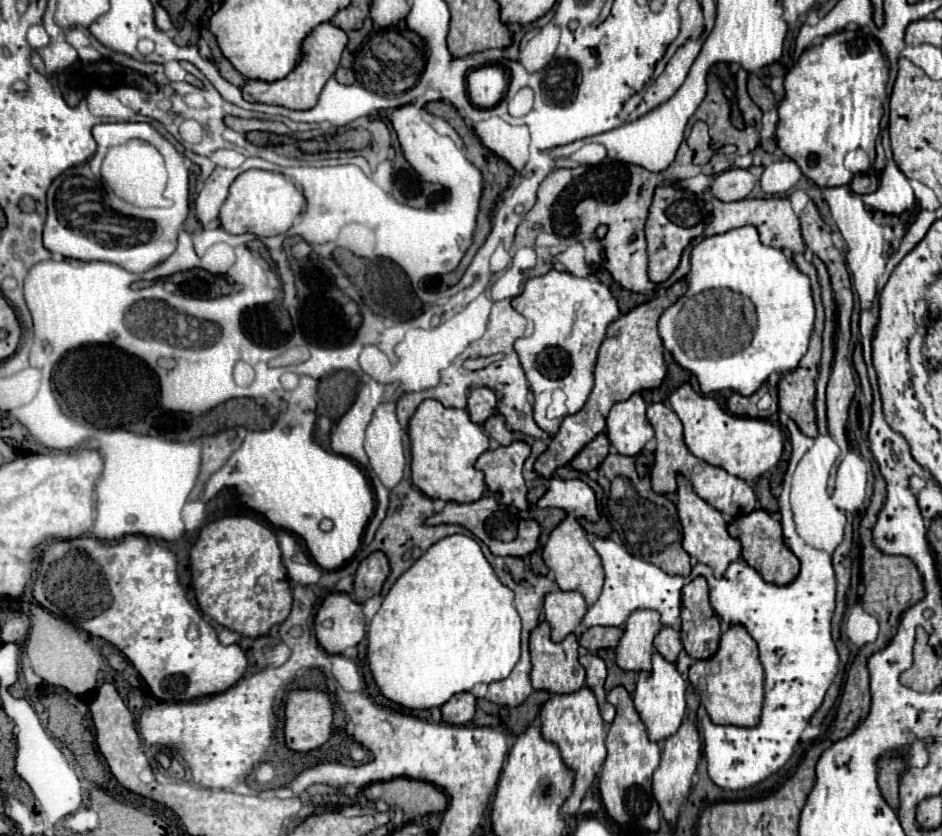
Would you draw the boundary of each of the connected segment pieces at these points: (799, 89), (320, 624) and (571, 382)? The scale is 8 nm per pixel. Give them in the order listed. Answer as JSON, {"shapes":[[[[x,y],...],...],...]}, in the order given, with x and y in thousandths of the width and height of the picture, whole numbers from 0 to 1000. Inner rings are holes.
{"shapes":[[[[891,37],[874,47],[872,54],[859,56],[846,73],[846,78],[833,92],[833,118],[827,126],[827,150],[825,150],[825,173],[827,178],[846,195],[850,207],[865,217],[869,224],[895,224],[901,221],[906,207],[897,202],[895,190],[901,181],[916,178],[925,193],[929,190],[929,169],[935,157],[937,126],[943,117],[942,97],[944,80],[935,63],[933,51],[912,37]]],[[[351,709],[334,738],[334,760],[347,781],[364,781],[387,762],[385,726],[368,709]]],[[[585,322],[581,329],[562,334],[555,350],[547,355],[542,365],[559,384],[566,386],[566,398],[549,406],[547,420],[568,472],[568,506],[576,516],[589,520],[593,513],[593,501],[581,501],[579,494],[583,487],[585,468],[600,468],[604,494],[613,494],[619,489],[630,465],[630,444],[636,413],[642,403],[644,389],[657,379],[655,360],[632,329],[608,331],[606,327]]]]}

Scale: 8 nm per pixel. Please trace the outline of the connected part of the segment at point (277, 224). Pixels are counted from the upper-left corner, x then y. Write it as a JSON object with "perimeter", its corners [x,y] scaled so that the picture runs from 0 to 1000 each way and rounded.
{"perimeter":[[[264,202],[247,217],[243,233],[235,248],[232,264],[235,272],[245,281],[269,279],[273,283],[288,283],[305,279],[313,260],[324,250],[324,245],[326,240],[322,228],[307,214],[303,214],[298,207]]]}

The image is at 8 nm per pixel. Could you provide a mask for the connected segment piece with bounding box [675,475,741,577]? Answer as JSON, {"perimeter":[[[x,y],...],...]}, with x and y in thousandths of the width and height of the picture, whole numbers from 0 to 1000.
{"perimeter":[[[725,568],[719,571],[719,614],[725,630],[725,657],[731,661],[734,669],[748,673],[757,681],[759,690],[768,690],[770,681],[787,666],[787,650],[778,645],[772,635],[772,623],[768,621],[768,614],[757,609],[753,602],[748,602],[731,580],[731,573]]]}

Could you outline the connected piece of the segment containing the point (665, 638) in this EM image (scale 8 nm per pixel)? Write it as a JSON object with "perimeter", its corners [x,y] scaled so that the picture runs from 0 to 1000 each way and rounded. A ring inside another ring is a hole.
{"perimeter":[[[704,750],[700,755],[700,760],[695,762],[695,776],[697,781],[702,781],[710,793],[719,793],[721,781],[725,779],[725,769],[719,755],[714,755],[712,750]]]}

